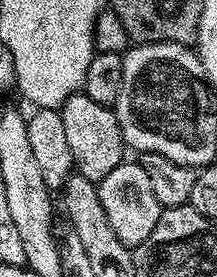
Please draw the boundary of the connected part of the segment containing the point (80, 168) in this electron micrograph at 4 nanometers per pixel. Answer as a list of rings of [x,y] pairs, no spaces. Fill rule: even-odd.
[[[77,93],[64,102],[59,113],[62,125],[66,125],[66,142],[70,145],[75,174],[99,184],[100,180],[106,177],[106,173],[110,173],[110,169],[125,162],[126,144],[116,120],[115,110],[111,106],[90,101],[88,95]]]

